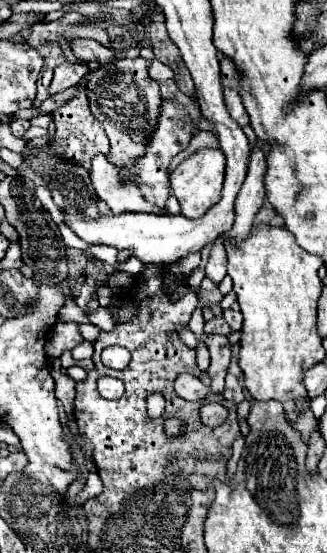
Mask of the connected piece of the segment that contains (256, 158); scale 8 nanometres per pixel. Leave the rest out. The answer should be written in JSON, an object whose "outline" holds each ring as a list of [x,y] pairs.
{"outline":[[[256,145],[250,157],[246,181],[240,189],[240,195],[236,197],[236,219],[226,236],[232,239],[244,239],[244,235],[248,235],[248,231],[252,229],[254,217],[264,205],[264,195],[266,195],[264,171],[266,171],[266,147]]]}

